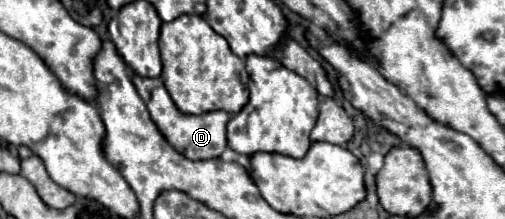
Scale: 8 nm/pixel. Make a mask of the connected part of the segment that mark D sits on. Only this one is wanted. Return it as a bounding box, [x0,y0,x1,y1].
[132,76,230,160]

